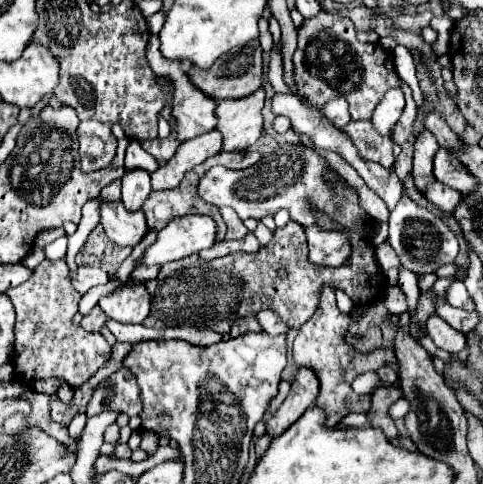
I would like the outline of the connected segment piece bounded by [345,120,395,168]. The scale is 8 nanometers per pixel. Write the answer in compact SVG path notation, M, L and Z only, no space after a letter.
M349 122L345 128L347 136L351 136L351 140L355 142L355 146L359 148L359 154L363 156L363 160L373 160L383 164L385 168L391 168L395 162L393 156L393 142L389 136L379 136L371 122Z

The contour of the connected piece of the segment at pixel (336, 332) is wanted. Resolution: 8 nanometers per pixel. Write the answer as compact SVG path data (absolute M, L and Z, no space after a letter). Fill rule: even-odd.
M323 286L317 312L311 316L311 320L307 320L303 324L303 328L299 328L299 334L293 342L295 366L297 368L301 368L301 366L311 368L319 380L319 396L315 400L315 406L319 406L325 412L325 426L327 428L335 428L345 414L367 412L369 396L355 394L351 388L351 382L355 380L355 376L365 374L367 370L377 370L385 362L391 362L391 367L397 376L399 375L397 358L391 348L379 348L369 354L361 354L361 352L355 352L349 344L345 344L343 338L345 338L345 332L349 326L349 316L339 312L333 292L335 290L331 286Z

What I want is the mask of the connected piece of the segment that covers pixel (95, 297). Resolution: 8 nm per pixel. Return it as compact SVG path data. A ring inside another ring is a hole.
M114 280L109 281L109 284L91 288L87 294L83 294L83 298L81 298L81 302L79 302L79 312L81 312L83 316L85 316L85 314L89 314L89 312L91 312L91 308L98 304L99 298L103 298L103 296L107 296L107 294L111 294L114 290L123 286L124 284Z

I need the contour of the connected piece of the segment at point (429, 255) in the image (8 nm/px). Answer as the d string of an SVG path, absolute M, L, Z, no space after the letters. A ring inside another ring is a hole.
M403 194L403 200L399 200L397 208L389 216L389 238L387 240L397 252L401 266L405 266L411 272L419 272L419 274L435 272L439 266L451 264L455 262L459 254L457 236L449 228L445 228L445 222L435 218L425 208L417 206L407 194Z

